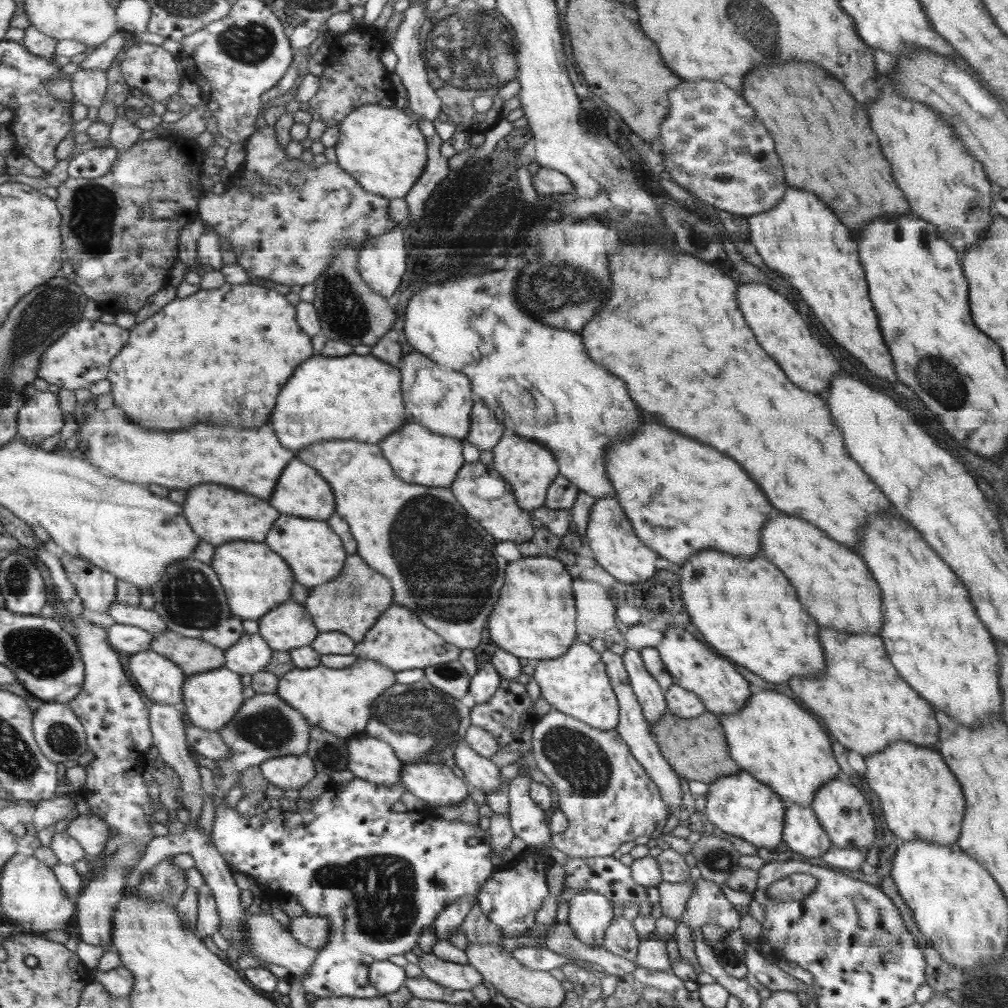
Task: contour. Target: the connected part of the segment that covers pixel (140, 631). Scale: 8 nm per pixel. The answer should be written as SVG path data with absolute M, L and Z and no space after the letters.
M116 623L109 630L112 646L130 655L150 650L156 638L154 633L140 626Z

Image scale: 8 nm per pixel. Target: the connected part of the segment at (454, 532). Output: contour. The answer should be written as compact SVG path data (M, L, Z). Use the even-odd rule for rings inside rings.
M324 440L324 442L316 442L300 452L296 452L295 456L300 460L304 460L304 463L308 462L308 466L320 470L320 474L324 474L324 478L328 478L328 482L331 486L336 486L335 493L335 513L340 515L348 524L353 540L356 540L356 554L360 555L364 559L364 562L368 563L368 566L379 571L380 574L387 576L391 579L391 585L394 587L394 604L398 606L408 607L411 611L415 611L415 614L433 631L444 637L446 641L464 648L476 648L482 640L482 632L484 632L484 624L488 620L488 614L492 612L494 604L496 604L496 596L492 594L492 590L500 590L502 588L502 580L504 580L504 568L506 568L506 560L502 556L496 556L494 554L494 538L491 534L488 534L487 530L484 530L480 524L474 522L467 511L462 508L459 500L455 497L449 487L433 487L424 486L421 484L414 484L411 482L404 482L400 478L396 478L390 470L390 464L388 460L382 456L380 452L380 446L376 444L368 444L367 442L344 442L344 440L338 440L338 442L330 442L330 440Z

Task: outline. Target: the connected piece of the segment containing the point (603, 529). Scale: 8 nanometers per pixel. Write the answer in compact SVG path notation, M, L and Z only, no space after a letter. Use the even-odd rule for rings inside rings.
M615 496L600 498L592 505L586 534L588 546L594 553L593 558L606 572L620 582L640 584L656 572L658 554L643 543L635 531L631 520Z

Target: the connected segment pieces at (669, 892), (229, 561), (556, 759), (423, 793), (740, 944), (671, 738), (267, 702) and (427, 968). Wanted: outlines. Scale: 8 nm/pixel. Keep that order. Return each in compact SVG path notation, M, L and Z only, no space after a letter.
M697 867L690 868L691 874L686 881L663 881L656 888L659 891L659 904L664 916L679 921L683 912L686 912L688 898L692 897L695 883L701 878Z
M232 541L220 546L214 556L214 570L222 578L232 612L243 620L258 620L266 616L292 595L294 576L288 564L262 542Z
M553 708L548 714L539 717L532 728L531 753L534 755L540 774L544 773L558 791L558 809L569 823L564 832L552 833L551 842L570 858L610 856L618 850L620 844L636 840L638 836L652 834L656 822L669 816L667 804L663 802L664 798L659 788L641 768L639 762L632 757L629 747L615 728L598 729Z
M440 764L404 765L399 780L404 782L408 792L431 806L457 806L471 792L466 780L456 777L450 767Z
M741 930L726 932L726 935L714 945L720 965L730 976L737 979L744 979L747 975L747 966L744 964L746 942L742 933Z
M710 711L690 719L680 718L680 715L666 712L649 726L649 730L663 758L671 764L678 775L688 782L700 781L709 785L722 776L731 776L742 770L730 756L723 723L720 722L719 716Z
M256 693L248 698L240 705L236 717L220 732L233 754L229 760L217 762L221 773L216 779L218 791L227 794L234 790L240 774L246 768L263 765L272 758L306 754L311 727L304 714L288 705L288 702L276 693Z
M423 952L418 959L418 966L424 977L452 990L472 990L474 986L482 983L483 979L480 971L470 962L450 962L448 959L436 957L432 952Z

